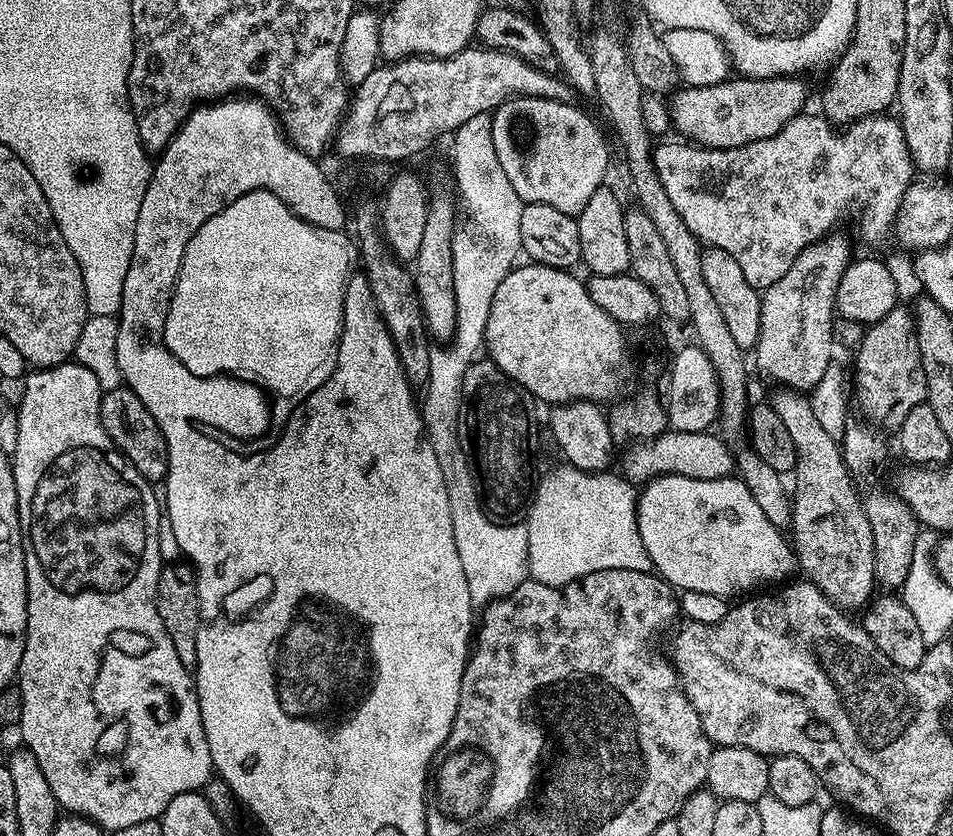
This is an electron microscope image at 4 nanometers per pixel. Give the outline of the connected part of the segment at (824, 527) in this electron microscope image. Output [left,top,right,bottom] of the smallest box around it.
[770,386,878,610]

